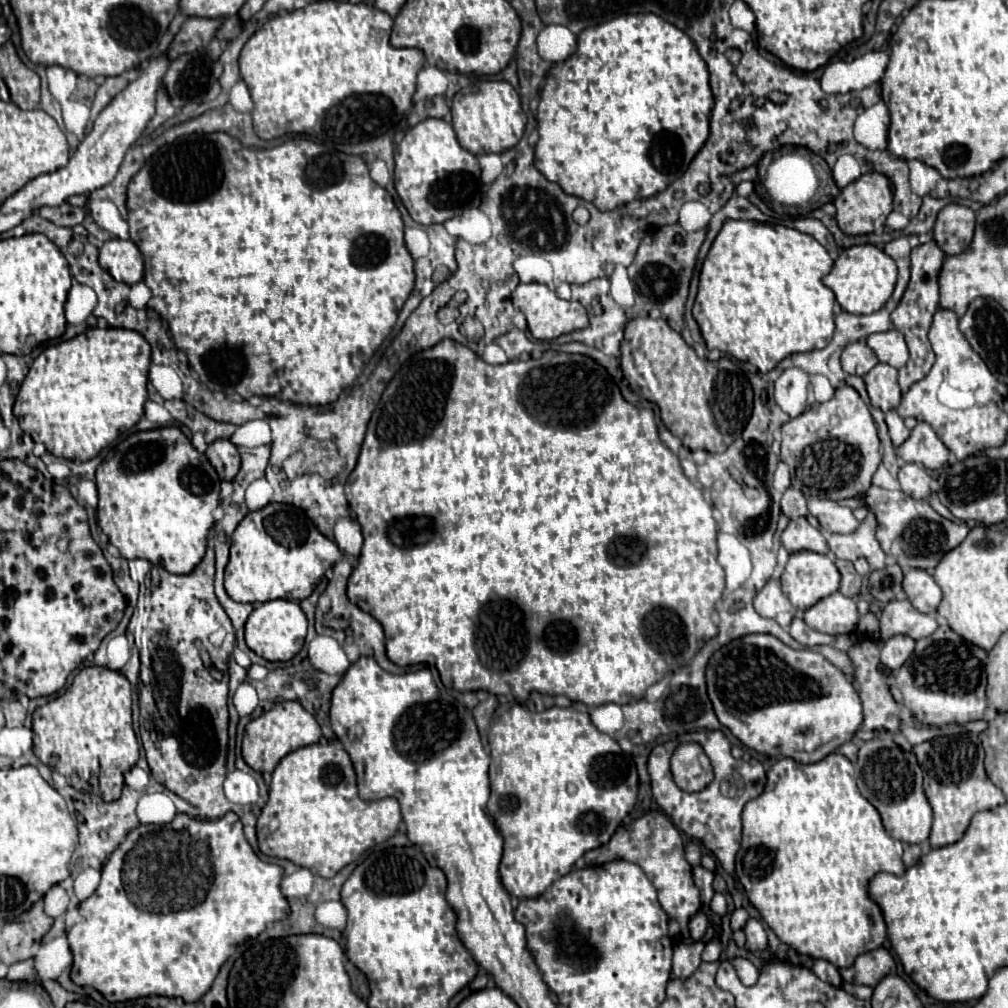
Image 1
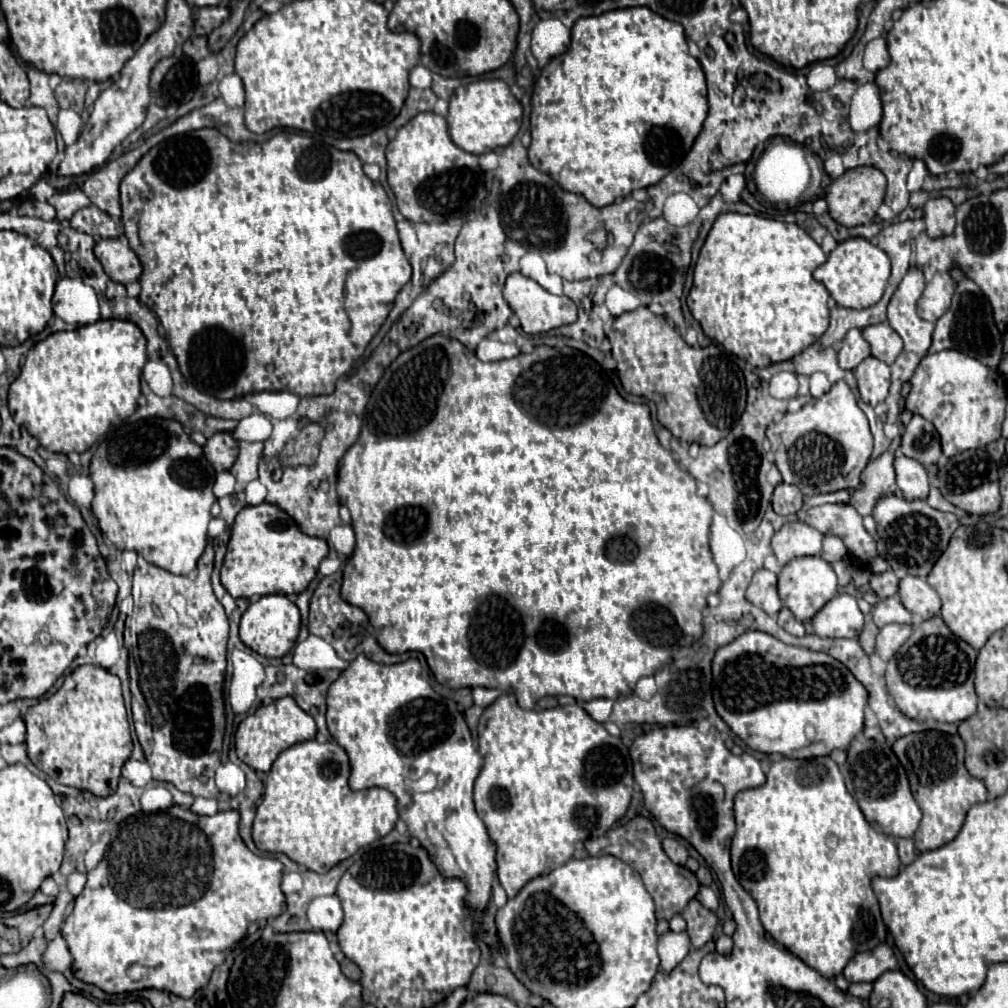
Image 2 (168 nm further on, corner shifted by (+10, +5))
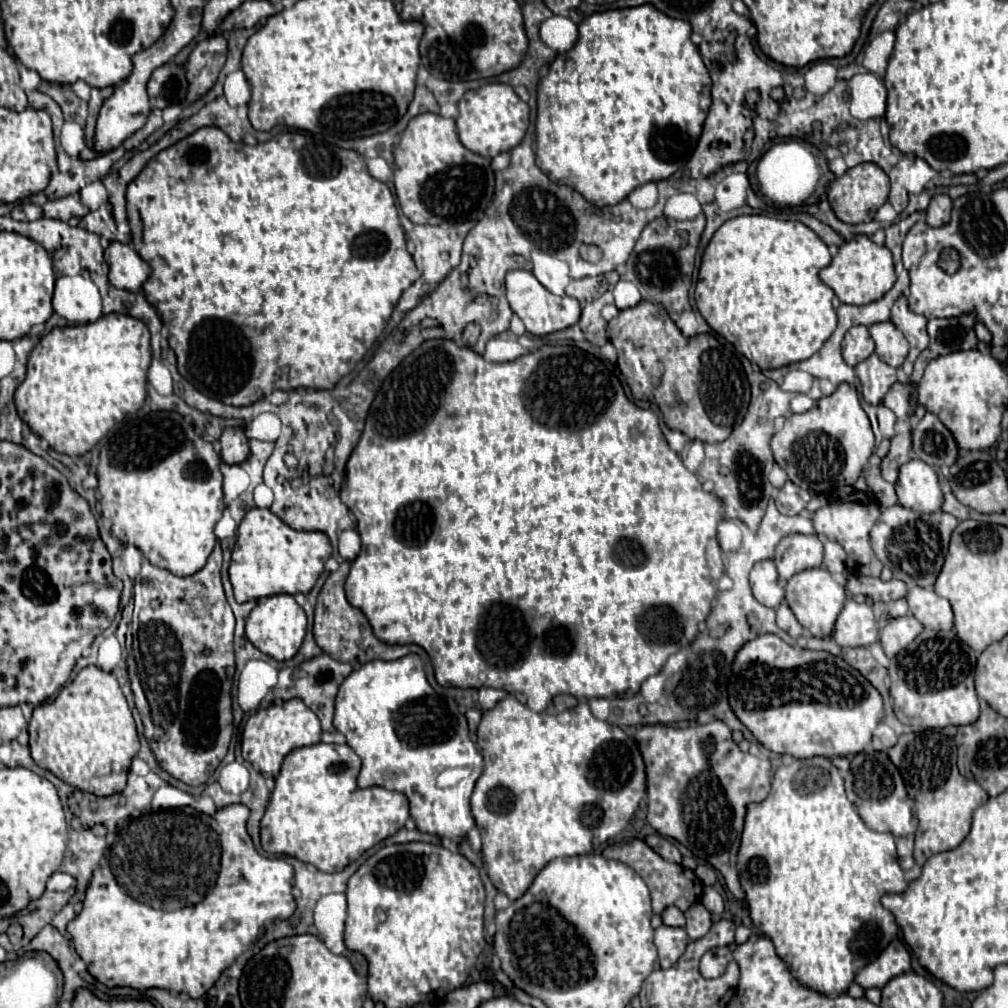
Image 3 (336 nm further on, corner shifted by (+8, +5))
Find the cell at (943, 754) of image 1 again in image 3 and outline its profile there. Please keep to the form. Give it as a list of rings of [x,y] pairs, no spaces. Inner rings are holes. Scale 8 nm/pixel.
[[[940,731],[900,735],[898,743],[888,751],[890,759],[902,773],[906,791],[916,803],[920,825],[916,831],[914,859],[918,865],[924,865],[924,861],[936,853],[950,851],[960,845],[970,831],[974,809],[988,801],[988,793],[976,781],[966,781],[966,777],[960,775],[956,751],[954,739],[942,735]]]

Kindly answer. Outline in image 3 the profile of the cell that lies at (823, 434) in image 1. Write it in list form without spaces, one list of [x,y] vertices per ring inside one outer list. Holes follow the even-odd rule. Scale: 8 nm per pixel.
[[[840,383],[832,395],[820,397],[810,411],[790,415],[784,427],[772,437],[770,447],[774,461],[788,473],[794,485],[816,495],[828,495],[856,483],[874,453],[874,433],[868,415],[860,407],[856,387]]]

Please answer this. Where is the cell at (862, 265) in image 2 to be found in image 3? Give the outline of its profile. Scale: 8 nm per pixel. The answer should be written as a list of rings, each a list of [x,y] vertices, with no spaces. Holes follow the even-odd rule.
[[[856,235],[854,239],[840,245],[832,263],[820,271],[820,279],[836,293],[842,303],[868,305],[890,291],[896,281],[892,253],[884,245],[870,241],[866,235]]]

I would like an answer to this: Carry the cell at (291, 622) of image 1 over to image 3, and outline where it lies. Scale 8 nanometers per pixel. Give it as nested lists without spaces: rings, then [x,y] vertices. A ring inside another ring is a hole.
[[[274,595],[258,599],[250,617],[246,619],[246,637],[262,653],[274,657],[276,661],[286,661],[296,655],[306,635],[306,615],[304,609],[294,601],[292,595]]]

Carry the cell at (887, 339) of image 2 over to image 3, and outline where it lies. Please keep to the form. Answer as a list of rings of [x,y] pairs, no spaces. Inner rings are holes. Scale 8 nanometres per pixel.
[[[892,321],[874,323],[868,327],[868,331],[876,343],[876,355],[884,363],[888,363],[892,367],[900,367],[908,355],[908,341],[902,335],[902,331],[896,329],[892,325]]]

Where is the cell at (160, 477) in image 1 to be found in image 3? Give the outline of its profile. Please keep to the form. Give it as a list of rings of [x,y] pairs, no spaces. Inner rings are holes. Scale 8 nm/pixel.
[[[162,411],[162,413],[152,413],[152,415],[146,415],[146,417],[128,417],[124,419],[114,431],[110,431],[106,443],[102,445],[102,451],[100,451],[100,461],[98,461],[98,469],[96,469],[96,475],[98,475],[98,491],[102,495],[100,499],[100,505],[102,505],[102,515],[106,519],[112,521],[112,535],[116,535],[120,539],[120,543],[128,543],[128,545],[134,545],[142,551],[142,555],[156,567],[162,567],[162,569],[168,569],[170,573],[178,575],[178,577],[188,577],[188,575],[194,575],[196,571],[200,571],[208,559],[208,555],[212,553],[212,547],[216,543],[216,535],[214,535],[214,525],[216,521],[222,517],[222,511],[224,511],[224,495],[222,495],[222,473],[220,473],[220,457],[218,453],[214,451],[212,443],[204,441],[202,437],[198,437],[194,433],[194,429],[184,423],[182,415],[178,415],[176,411]]]

